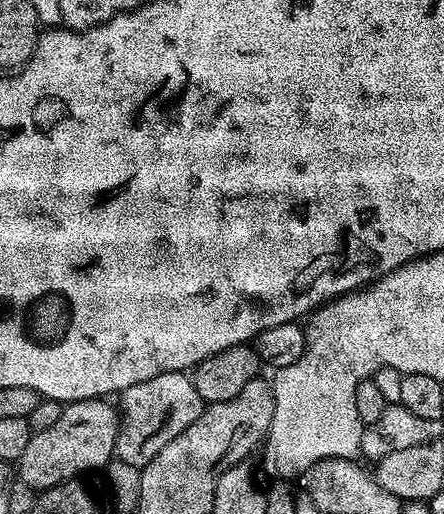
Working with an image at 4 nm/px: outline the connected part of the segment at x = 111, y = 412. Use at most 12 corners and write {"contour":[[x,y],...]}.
{"contour":[[87,398],[35,431],[18,463],[37,492],[103,471],[121,422]]}

